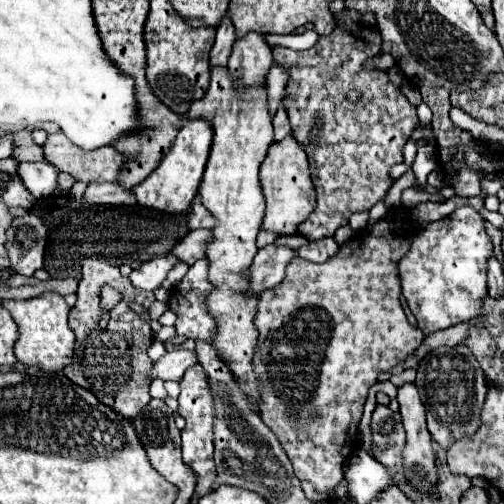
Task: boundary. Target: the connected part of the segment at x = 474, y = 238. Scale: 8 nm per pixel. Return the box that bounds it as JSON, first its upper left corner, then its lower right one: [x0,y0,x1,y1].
[397,207,493,335]

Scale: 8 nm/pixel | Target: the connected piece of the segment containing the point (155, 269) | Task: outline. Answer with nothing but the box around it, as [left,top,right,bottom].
[129,257,173,291]

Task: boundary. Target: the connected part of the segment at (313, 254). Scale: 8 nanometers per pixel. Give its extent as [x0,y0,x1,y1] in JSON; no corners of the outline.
[295,237,339,263]

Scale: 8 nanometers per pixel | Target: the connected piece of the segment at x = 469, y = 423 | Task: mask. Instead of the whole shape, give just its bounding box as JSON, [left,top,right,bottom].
[415,345,489,451]

